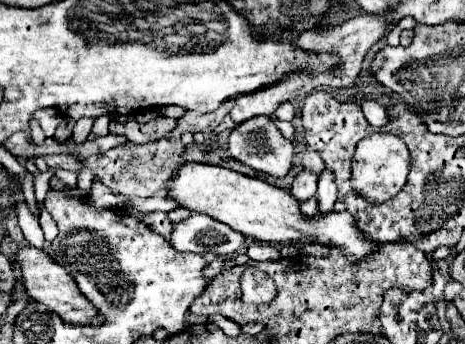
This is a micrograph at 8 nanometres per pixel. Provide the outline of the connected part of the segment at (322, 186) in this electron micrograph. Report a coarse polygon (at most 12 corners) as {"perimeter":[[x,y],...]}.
{"perimeter":[[319,174],[317,198],[321,214],[333,210],[335,176]]}

